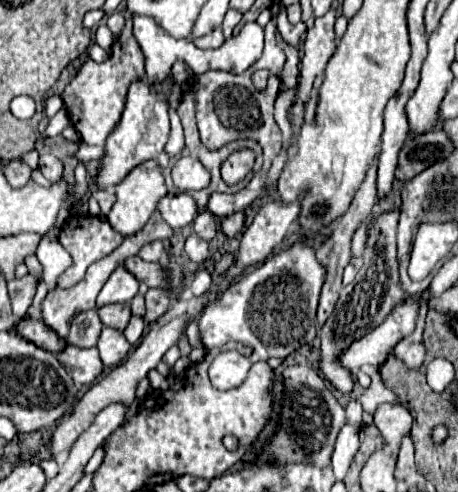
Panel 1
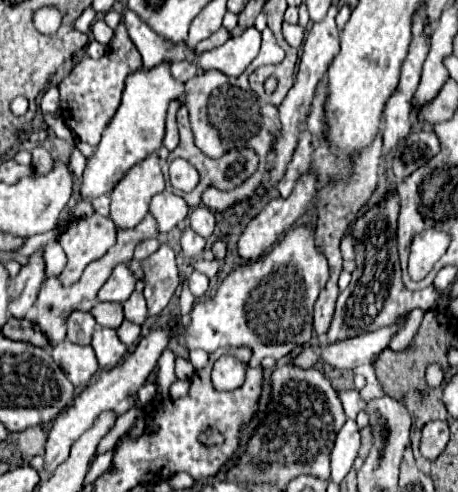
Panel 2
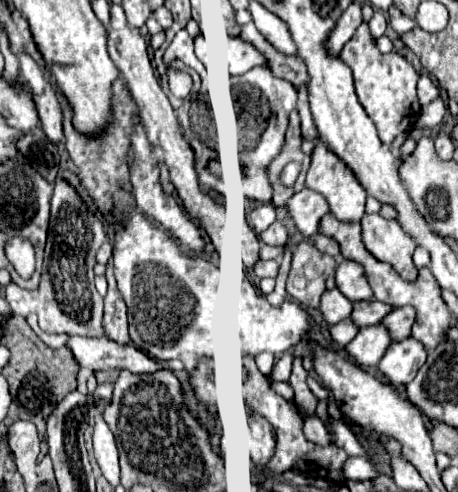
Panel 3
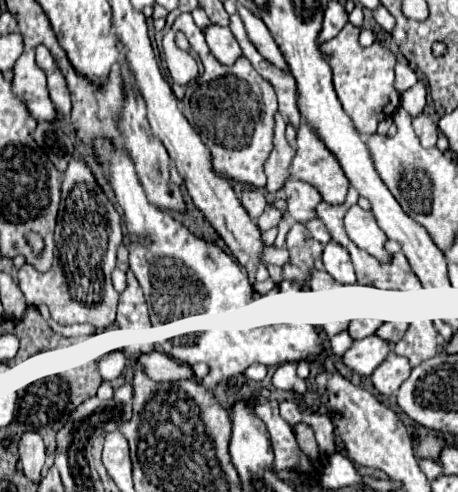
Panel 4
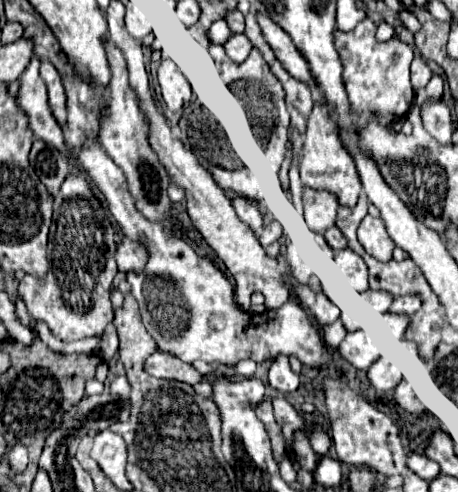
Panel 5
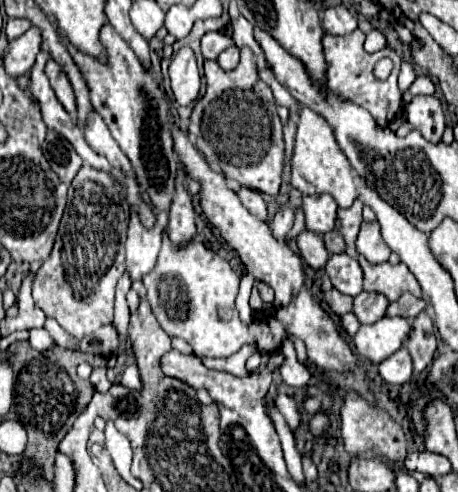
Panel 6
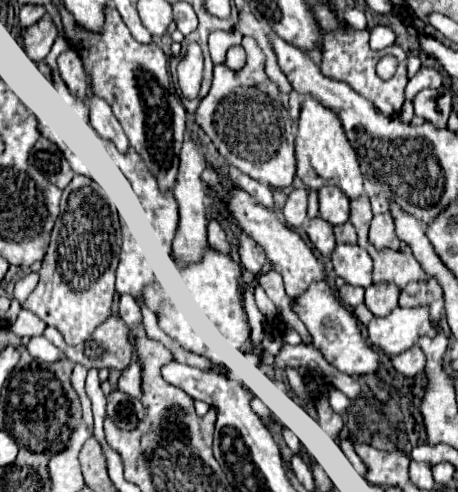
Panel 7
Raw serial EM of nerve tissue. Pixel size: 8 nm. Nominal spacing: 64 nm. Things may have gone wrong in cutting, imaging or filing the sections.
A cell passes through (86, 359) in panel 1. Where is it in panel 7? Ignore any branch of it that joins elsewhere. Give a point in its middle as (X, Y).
(413, 363)

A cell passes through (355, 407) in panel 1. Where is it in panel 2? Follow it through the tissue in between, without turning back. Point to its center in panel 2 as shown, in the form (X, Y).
(350, 400)

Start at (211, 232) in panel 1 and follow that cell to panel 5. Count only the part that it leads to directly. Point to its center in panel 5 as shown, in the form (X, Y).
(251, 215)

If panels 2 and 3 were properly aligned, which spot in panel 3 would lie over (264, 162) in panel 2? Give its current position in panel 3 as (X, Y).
(188, 163)

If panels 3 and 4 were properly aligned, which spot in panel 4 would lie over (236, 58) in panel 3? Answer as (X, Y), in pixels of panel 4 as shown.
(222, 48)

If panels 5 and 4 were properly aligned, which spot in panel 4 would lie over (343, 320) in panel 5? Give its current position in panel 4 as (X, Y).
(354, 328)

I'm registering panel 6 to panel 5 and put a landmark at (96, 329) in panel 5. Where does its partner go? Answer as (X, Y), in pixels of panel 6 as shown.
(103, 324)

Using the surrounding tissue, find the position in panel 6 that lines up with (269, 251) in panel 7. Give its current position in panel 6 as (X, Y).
(262, 257)

